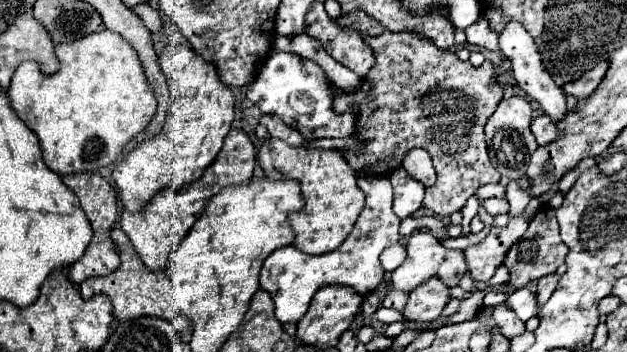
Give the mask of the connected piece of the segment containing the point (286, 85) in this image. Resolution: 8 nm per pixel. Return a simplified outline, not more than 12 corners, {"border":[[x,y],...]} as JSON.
{"border":[[274,51],[246,97],[306,139],[350,137],[344,89],[296,53]]}

